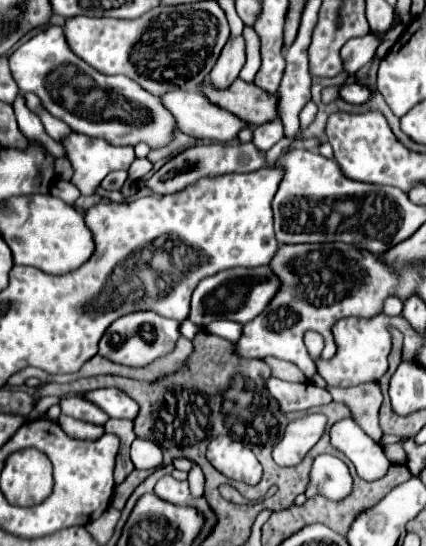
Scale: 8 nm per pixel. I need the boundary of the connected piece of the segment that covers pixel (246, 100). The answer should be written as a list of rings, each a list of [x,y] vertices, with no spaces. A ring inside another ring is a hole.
[[[236,79],[228,89],[216,89],[214,85],[210,85],[210,81],[204,81],[200,91],[210,103],[254,127],[278,117],[276,95],[262,91],[254,83]]]

